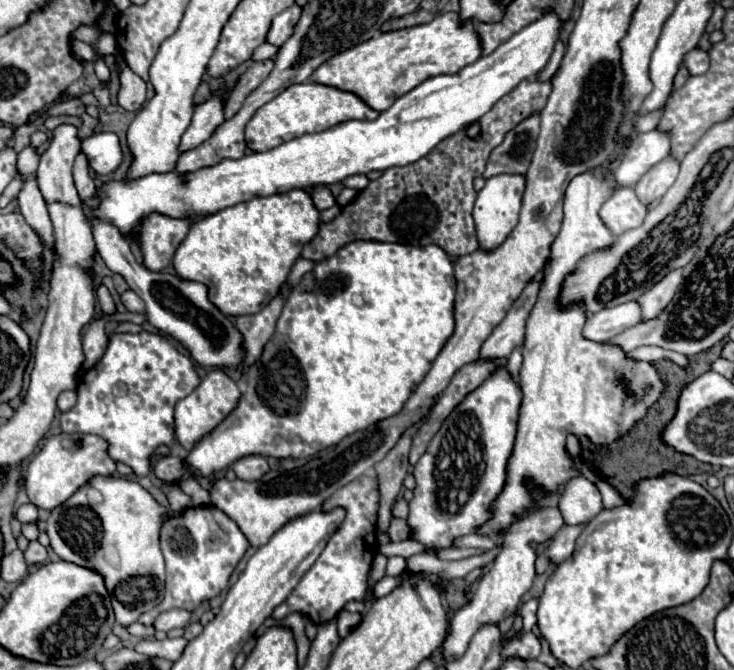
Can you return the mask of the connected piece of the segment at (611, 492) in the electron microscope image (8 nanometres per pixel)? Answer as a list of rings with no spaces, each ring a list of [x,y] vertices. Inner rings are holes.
[[[596,480],[596,486],[598,486],[598,490],[600,490],[600,494],[602,494],[602,500],[604,500],[604,506],[606,508],[612,508],[612,506],[620,506],[624,500],[620,498],[620,494],[608,484],[608,482],[604,482],[604,480]]]

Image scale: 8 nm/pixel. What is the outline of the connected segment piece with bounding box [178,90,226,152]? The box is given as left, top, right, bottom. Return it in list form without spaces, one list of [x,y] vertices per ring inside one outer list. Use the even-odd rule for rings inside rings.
[[[220,90],[220,96],[210,98],[204,104],[198,104],[192,116],[192,122],[188,126],[188,130],[184,132],[178,150],[186,152],[192,150],[196,146],[200,146],[202,142],[206,142],[214,130],[224,122],[224,104],[222,100],[226,100],[226,92]]]

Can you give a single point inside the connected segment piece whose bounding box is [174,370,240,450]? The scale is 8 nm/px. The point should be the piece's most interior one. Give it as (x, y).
(200, 412)

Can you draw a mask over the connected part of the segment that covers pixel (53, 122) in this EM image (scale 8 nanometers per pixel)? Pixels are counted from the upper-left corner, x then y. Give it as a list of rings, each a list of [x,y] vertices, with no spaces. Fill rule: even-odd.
[[[48,116],[44,120],[44,126],[46,126],[46,130],[54,130],[58,124],[64,124],[64,122],[76,122],[76,124],[80,124],[80,118],[78,116]]]

